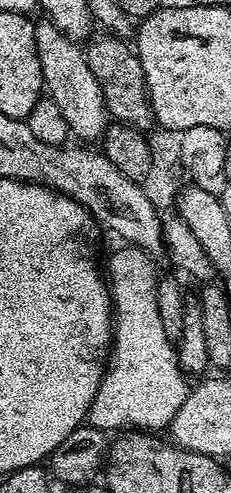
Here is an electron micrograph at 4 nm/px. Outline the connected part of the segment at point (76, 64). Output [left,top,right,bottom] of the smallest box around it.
[34,17,110,140]

